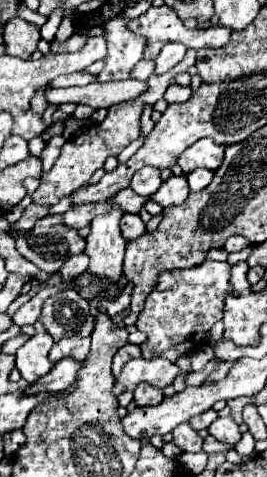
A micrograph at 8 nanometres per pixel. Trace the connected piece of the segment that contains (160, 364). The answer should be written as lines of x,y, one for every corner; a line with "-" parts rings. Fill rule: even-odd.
137,358
137,360
129,360
119,378
115,380
113,386
113,394
119,396
121,392
133,392
137,388
139,382
147,382
151,386
157,388
165,388
169,384
173,384
173,380
177,376
181,376
183,370
171,362
165,362
165,358
153,358
153,360
145,360
145,358

